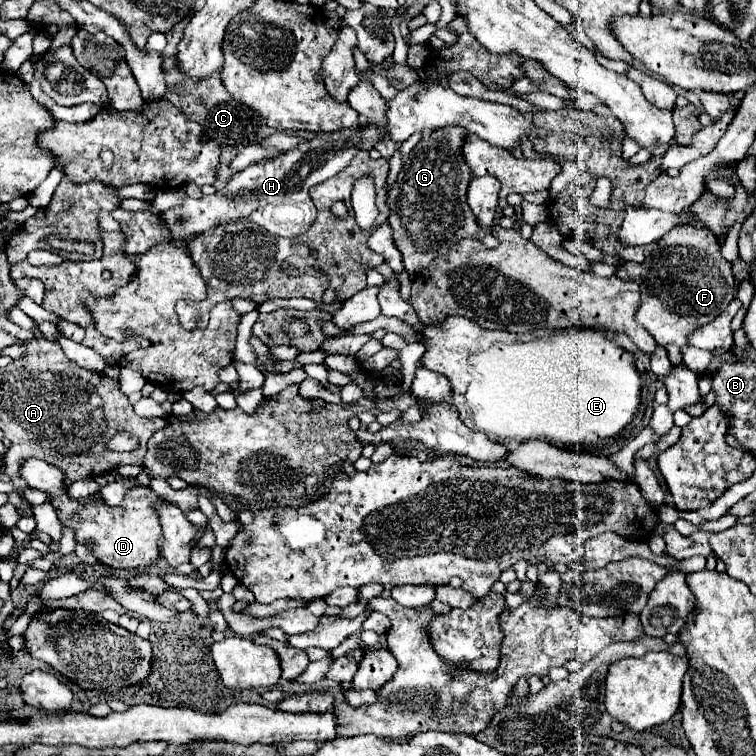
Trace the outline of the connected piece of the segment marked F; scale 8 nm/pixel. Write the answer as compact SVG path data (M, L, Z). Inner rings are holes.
M689 224L675 226L659 240L659 248L653 250L641 264L625 262L617 268L615 276L633 280L641 286L641 304L635 312L635 320L663 346L673 366L681 366L681 346L687 344L687 336L697 328L715 320L727 304L735 298L735 280L731 264L723 260L717 238L707 228Z

